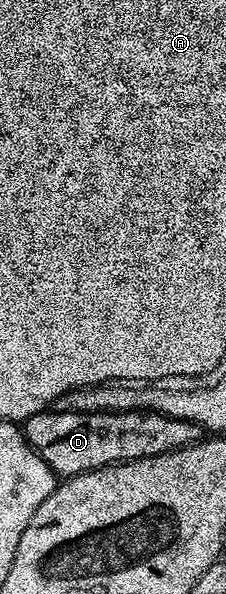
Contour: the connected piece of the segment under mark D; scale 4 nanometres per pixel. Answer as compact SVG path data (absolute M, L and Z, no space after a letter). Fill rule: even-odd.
M46 409L24 420L23 434L47 461L58 477L82 475L112 463L125 463L128 459L155 457L168 451L178 451L190 443L198 443L203 431L187 419L173 419L159 411L138 409L136 411L73 411Z

